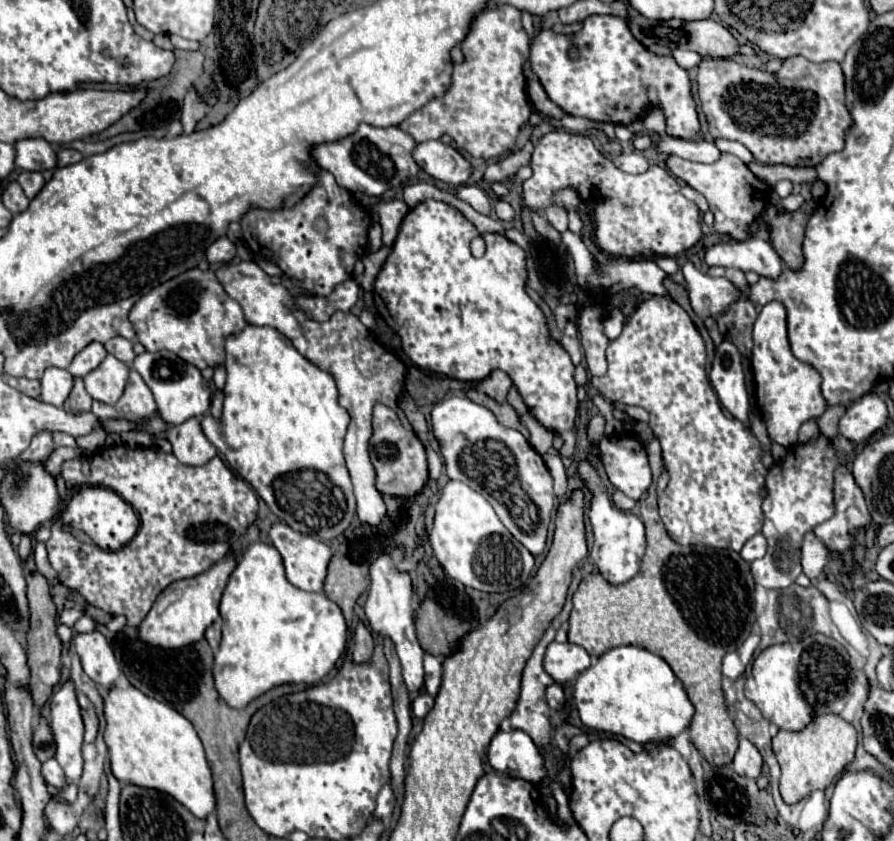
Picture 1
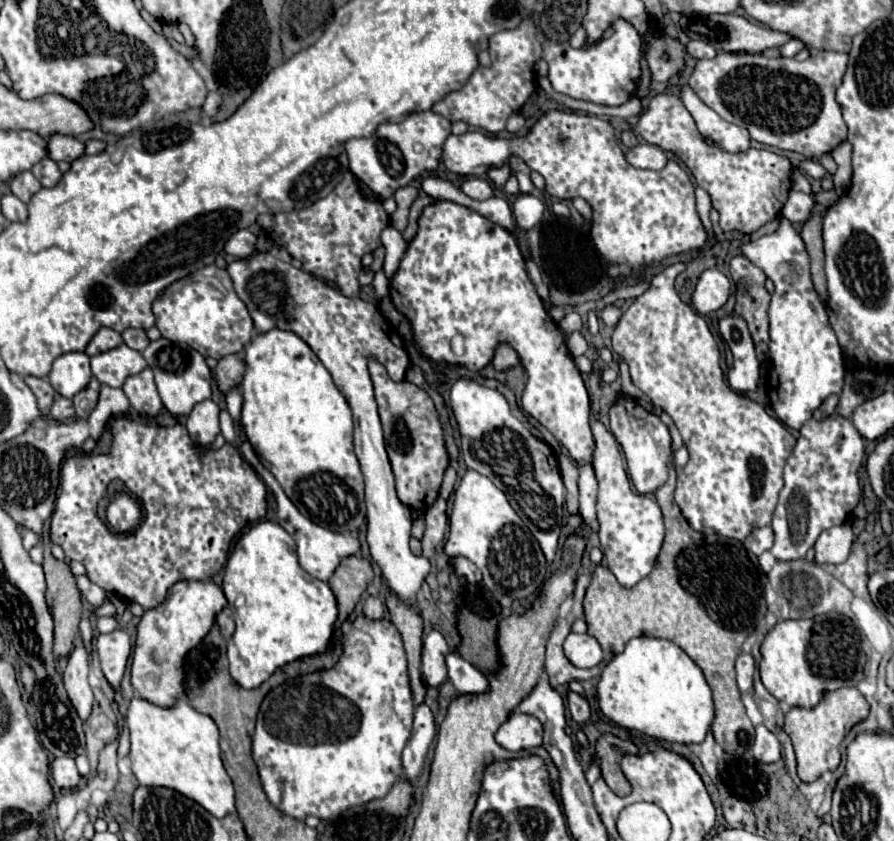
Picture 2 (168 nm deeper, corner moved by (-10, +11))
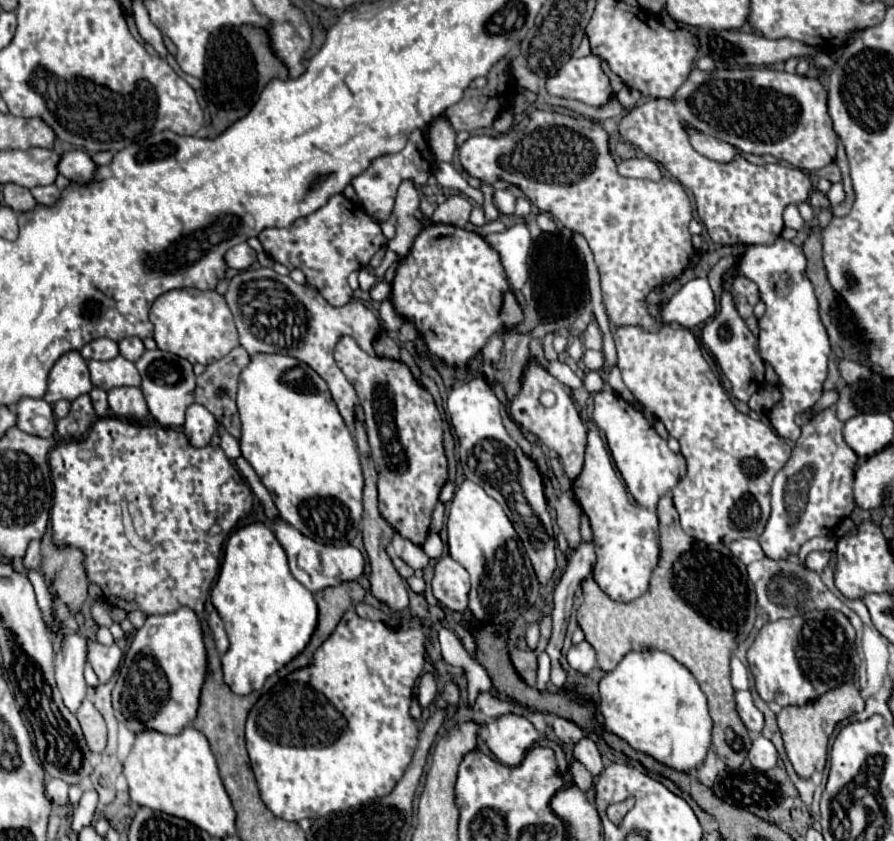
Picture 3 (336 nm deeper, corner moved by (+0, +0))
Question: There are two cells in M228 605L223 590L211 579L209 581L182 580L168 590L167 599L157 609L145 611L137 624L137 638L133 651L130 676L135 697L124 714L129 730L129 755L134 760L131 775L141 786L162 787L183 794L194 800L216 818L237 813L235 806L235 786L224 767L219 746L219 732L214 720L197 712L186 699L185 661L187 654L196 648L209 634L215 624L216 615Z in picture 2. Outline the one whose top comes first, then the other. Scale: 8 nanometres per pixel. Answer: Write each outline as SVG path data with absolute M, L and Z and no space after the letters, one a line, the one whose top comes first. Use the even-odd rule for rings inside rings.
M211 579L209 581L182 580L168 590L167 599L159 604L157 609L145 611L137 624L137 638L133 651L131 685L137 697L147 700L148 703L156 704L164 708L171 708L179 699L187 697L185 688L186 672L185 661L187 654L196 648L209 634L215 624L216 615L228 605L223 590Z
M137 696L133 697L124 714L127 730L129 730L129 755L134 760L134 772L131 775L141 786L162 787L183 794L194 800L216 818L224 818L228 814L237 813L235 806L235 786L224 767L219 746L219 732L214 720L197 712L190 702L179 699L171 708L156 706Z

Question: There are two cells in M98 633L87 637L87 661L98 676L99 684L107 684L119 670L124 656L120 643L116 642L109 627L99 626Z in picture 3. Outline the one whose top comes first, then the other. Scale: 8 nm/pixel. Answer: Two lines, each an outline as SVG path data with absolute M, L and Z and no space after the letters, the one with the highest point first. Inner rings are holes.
M99 626L95 629L98 633L93 634L95 641L101 643L101 645L110 646L116 643L112 633L110 632L109 627Z
M87 637L87 661L98 676L99 684L107 684L114 673L119 670L124 656L124 649L120 651L120 643L101 645L94 637Z

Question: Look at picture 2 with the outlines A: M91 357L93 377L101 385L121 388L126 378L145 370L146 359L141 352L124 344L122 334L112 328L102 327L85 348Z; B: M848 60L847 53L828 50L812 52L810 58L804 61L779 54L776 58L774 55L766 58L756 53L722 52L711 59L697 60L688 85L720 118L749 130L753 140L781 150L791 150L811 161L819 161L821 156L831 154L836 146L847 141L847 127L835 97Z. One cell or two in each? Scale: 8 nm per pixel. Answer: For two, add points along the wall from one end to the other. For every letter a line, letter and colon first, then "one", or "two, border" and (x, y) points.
A: two, border (123, 344), (96, 353), (91, 357)
B: one

